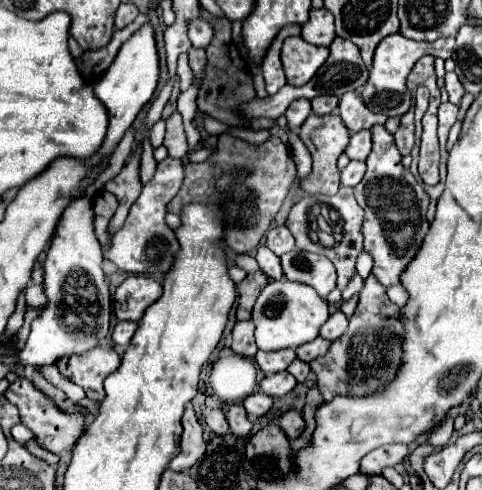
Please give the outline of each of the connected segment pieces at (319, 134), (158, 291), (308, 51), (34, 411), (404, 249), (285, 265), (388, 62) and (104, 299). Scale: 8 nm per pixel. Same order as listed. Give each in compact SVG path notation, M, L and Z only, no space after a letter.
M330 112L328 116L310 114L310 118L300 126L300 136L310 136L308 150L312 156L312 174L300 184L300 188L308 194L336 194L340 186L340 172L336 168L336 160L350 142L350 130L344 126L338 112Z
M128 276L114 294L114 314L118 320L138 322L144 310L162 296L162 286L146 276Z
M300 36L284 40L282 64L286 78L292 86L306 84L316 74L316 70L326 62L326 58L328 58L328 48L308 44Z
M20 376L18 380L14 380L14 382L8 386L8 390L6 390L4 396L6 396L12 404L18 406L18 410L20 410L20 420L22 420L24 426L28 426L28 428L34 432L36 442L38 442L44 450L48 450L48 452L52 452L52 454L62 456L64 452L70 452L72 446L76 444L76 440L80 438L80 434L84 432L84 420L86 420L84 414L80 414L80 412L68 414L68 412L60 410L52 398L48 398L40 388L34 386L34 382L30 382L30 380L24 378L24 376Z
M382 124L372 126L372 152L366 158L366 174L362 182L354 188L356 202L364 208L362 220L362 236L364 236L364 252L374 258L372 274L382 286L392 286L400 282L400 272L418 252L426 232L426 208L428 208L428 194L416 182L416 178L402 168L400 152L394 144L394 136Z
M292 250L288 254L282 254L280 260L284 276L288 280L312 286L322 298L326 298L336 288L336 268L326 256Z
M390 34L388 38L384 38L376 52L374 52L374 62L370 68L370 78L368 84L362 92L364 102L368 102L368 106L376 112L382 112L386 116L404 116L410 106L412 106L412 92L406 86L408 74L412 70L412 66L416 64L416 60L424 54L434 54L434 56L442 56L444 60L452 56L452 50L456 50L455 38L438 38L434 42L416 42L416 40L408 40L402 34Z
M76 198L62 212L50 250L44 260L44 292L48 306L32 322L26 346L20 350L22 364L54 364L62 356L82 354L102 342L110 322L110 292L102 272L102 246L94 234L94 210L90 198Z

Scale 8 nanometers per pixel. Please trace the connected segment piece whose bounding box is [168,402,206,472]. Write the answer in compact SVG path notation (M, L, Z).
M190 402L186 404L184 416L182 416L182 426L184 426L184 434L182 434L182 440L180 440L180 454L176 458L172 458L172 462L168 464L176 472L188 470L206 452L204 430L202 430L202 426L200 426Z

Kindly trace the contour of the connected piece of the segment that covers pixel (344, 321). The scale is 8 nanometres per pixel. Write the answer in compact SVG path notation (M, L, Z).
M336 310L326 320L326 324L320 328L320 336L326 338L326 340L330 340L330 342L334 342L334 340L338 340L346 332L346 328L348 328L348 318L340 310Z

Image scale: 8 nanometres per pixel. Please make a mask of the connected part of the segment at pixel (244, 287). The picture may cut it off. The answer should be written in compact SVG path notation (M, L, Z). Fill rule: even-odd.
M256 270L256 272L250 272L238 286L236 286L236 292L238 292L238 308L236 308L236 318L238 320L250 320L250 312L252 312L252 306L260 294L260 290L268 284L264 272Z

